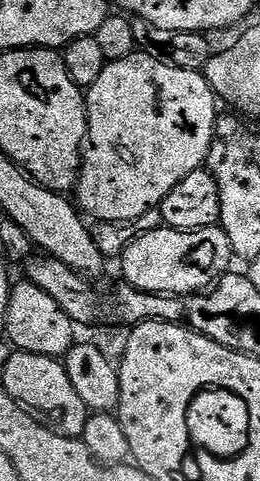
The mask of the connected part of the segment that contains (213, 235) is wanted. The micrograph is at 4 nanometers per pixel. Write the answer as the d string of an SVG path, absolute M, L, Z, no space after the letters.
M164 226L153 232L144 232L142 236L136 236L127 246L127 250L119 258L121 272L124 279L131 286L139 290L153 292L157 296L192 296L200 294L213 287L226 272L230 271L234 263L233 247L227 238L227 234L219 226L204 228L198 232L180 232L174 228Z

